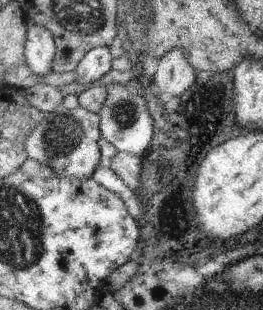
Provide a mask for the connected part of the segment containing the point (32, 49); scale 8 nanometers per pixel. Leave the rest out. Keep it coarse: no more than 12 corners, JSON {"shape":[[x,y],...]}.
{"shape":[[32,22],[26,54],[36,76],[55,72],[55,34]]}

